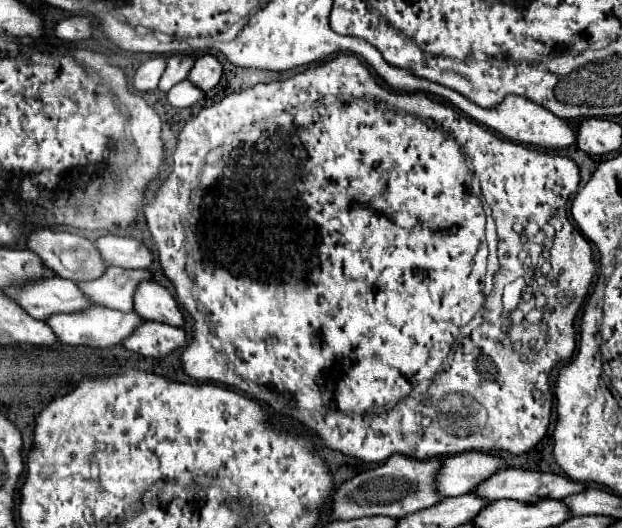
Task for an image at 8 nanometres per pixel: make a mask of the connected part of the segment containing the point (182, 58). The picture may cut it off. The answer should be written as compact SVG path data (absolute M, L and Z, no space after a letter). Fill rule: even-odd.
M176 53L176 55L170 55L168 59L168 67L160 79L160 85L158 89L160 91L170 91L176 83L184 81L190 73L190 69L194 67L196 63L196 57L194 55L186 55L186 53Z

